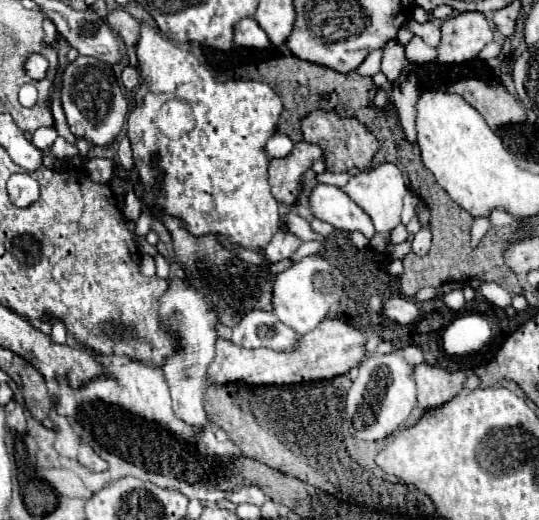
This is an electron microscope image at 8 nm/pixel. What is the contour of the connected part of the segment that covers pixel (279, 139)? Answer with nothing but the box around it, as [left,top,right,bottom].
[265,132,293,160]

